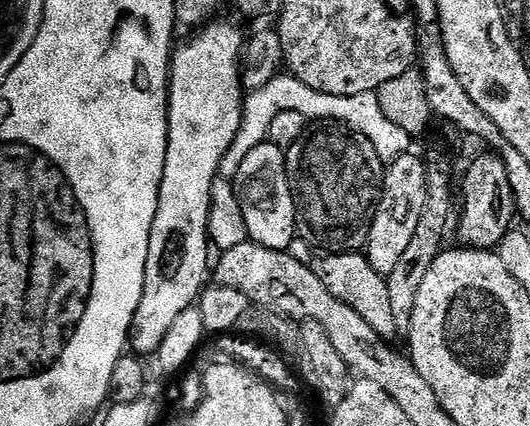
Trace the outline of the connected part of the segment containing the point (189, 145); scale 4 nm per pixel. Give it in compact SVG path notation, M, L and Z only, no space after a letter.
M222 18L214 19L212 22L204 25L200 30L194 31L193 36L181 49L178 47L172 53L171 63L169 66L169 141L167 142L167 162L163 166L163 182L159 190L159 206L155 210L155 222L151 226L151 238L149 239L149 249L147 250L147 266L145 267L145 281L143 282L143 294L139 298L139 306L135 310L133 327L131 329L131 348L138 357L152 357L159 350L163 338L167 336L167 330L171 330L175 318L183 314L183 310L194 307L197 297L201 295L206 287L207 279L205 275L210 275L211 260L209 264L209 252L211 245L209 243L209 207L211 206L211 186L214 180L218 179L221 162L231 142L235 140L235 134L239 132L241 125L241 109L243 107L243 53L247 47L246 33L241 33L233 24L228 24Z

